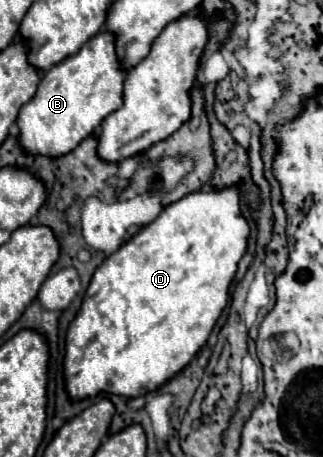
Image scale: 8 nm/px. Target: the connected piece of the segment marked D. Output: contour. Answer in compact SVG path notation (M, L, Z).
M229 186L183 196L183 200L163 208L131 242L113 252L95 270L81 308L67 328L63 378L69 400L83 400L97 394L145 396L185 368L207 342L211 328L227 306L229 284L247 250L247 236L249 224L239 210L239 190L237 186Z

